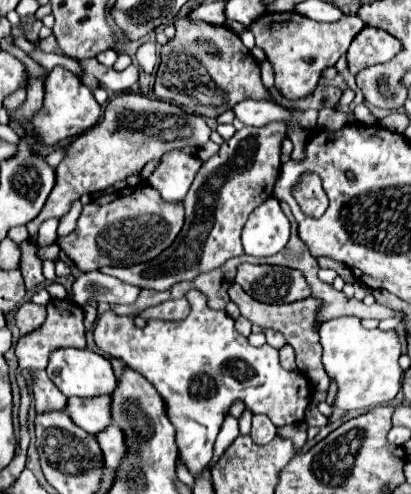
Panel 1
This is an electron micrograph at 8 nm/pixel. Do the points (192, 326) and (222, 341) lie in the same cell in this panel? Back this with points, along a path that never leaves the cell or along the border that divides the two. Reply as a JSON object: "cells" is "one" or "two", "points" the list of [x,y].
{"cells":"one","points":[[207,339]]}

